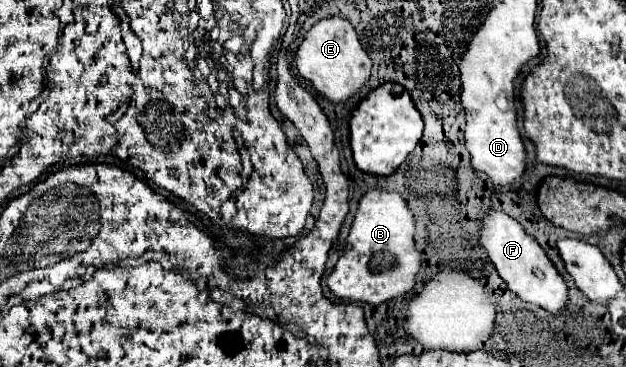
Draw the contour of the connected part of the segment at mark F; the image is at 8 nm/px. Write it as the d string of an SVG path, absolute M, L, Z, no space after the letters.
M482 210L480 214L480 234L478 246L486 250L488 260L494 264L500 278L506 286L520 296L524 302L532 302L548 310L550 314L558 314L568 302L568 286L564 278L558 274L554 264L548 260L546 252L540 244L524 232L524 228L500 210Z

